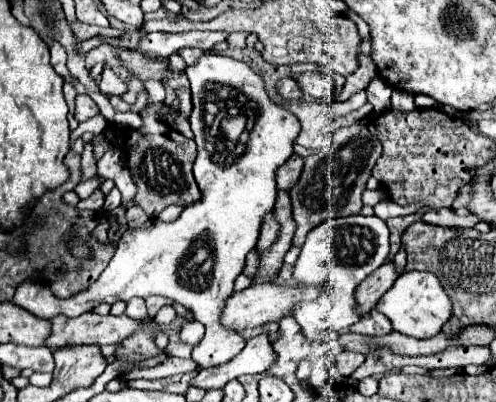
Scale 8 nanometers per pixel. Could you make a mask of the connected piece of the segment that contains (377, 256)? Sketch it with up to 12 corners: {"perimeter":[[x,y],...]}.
{"perimeter":[[378,216],[308,232],[292,276],[324,286],[294,318],[312,340],[360,320],[354,292],[386,262]]}

